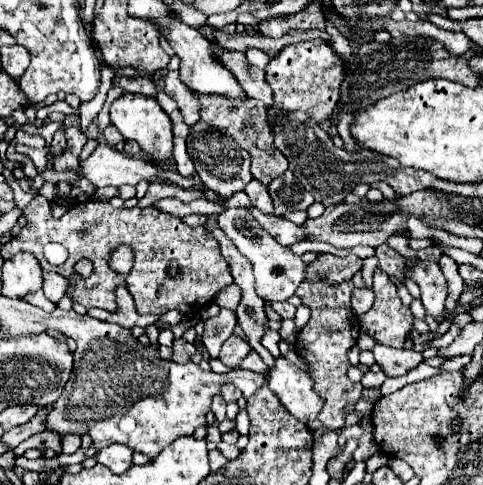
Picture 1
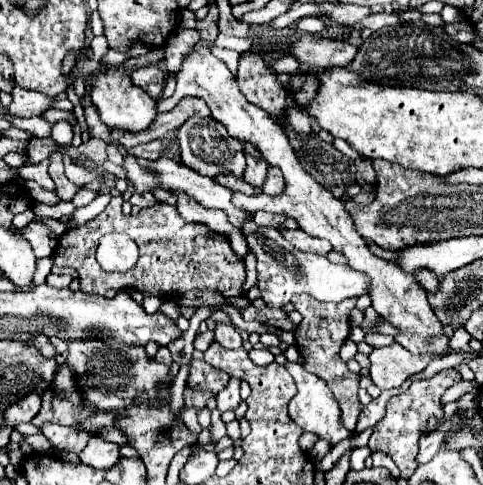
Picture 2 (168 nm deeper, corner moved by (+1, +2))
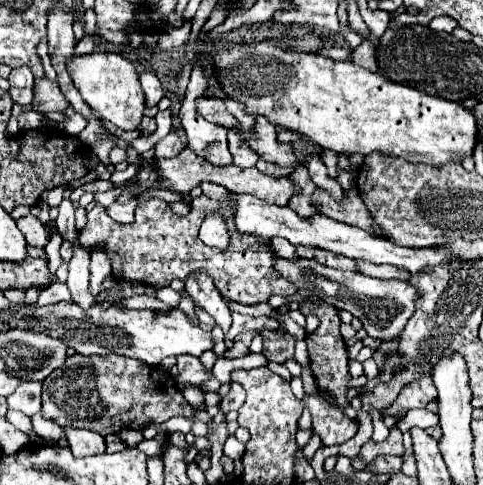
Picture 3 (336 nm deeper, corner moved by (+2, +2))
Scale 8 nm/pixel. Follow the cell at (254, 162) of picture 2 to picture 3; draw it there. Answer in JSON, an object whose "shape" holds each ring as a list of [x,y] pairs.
{"shape":[[[229,132],[229,152],[233,156],[233,164],[237,164],[239,168],[253,168],[255,162],[259,160],[259,156],[249,150],[249,146],[245,146],[245,142],[241,142],[241,138],[233,136]]]}

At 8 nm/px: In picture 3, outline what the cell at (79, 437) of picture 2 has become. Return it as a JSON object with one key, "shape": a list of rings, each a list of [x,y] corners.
{"shape":[[[9,410],[9,414],[7,414],[7,420],[17,428],[17,430],[21,430],[21,432],[25,432],[25,434],[31,434],[33,432],[33,424],[31,424],[31,418],[27,418],[25,414],[21,414],[21,412],[15,412],[15,410]]]}

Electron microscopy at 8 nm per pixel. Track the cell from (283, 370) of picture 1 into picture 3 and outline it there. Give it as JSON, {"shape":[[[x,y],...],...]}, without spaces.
{"shape":[[[321,394],[305,396],[303,404],[309,408],[313,418],[313,430],[319,434],[325,446],[343,444],[355,436],[357,432],[355,420],[347,418],[339,408],[331,406]]]}

